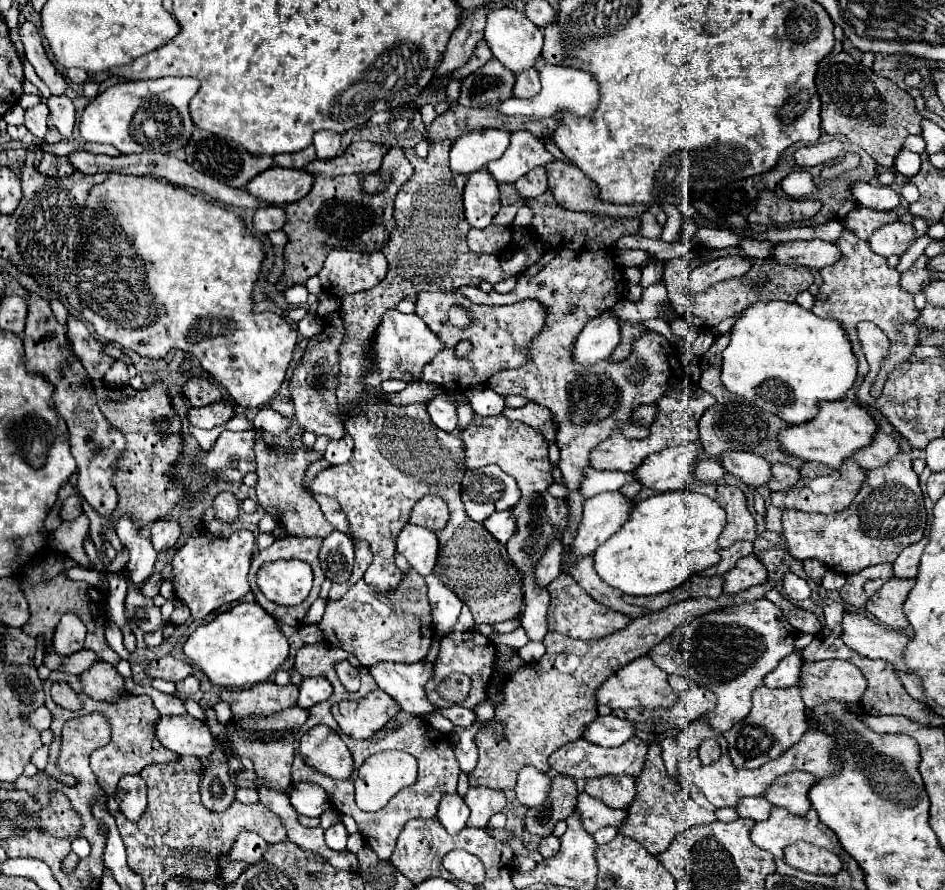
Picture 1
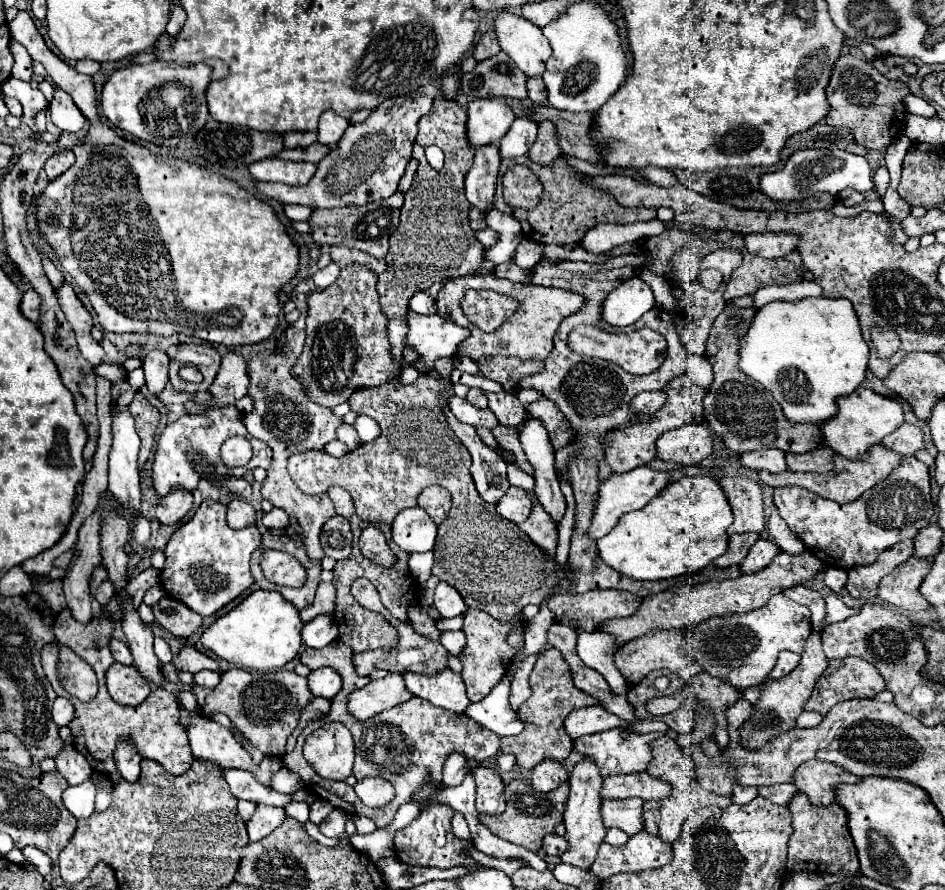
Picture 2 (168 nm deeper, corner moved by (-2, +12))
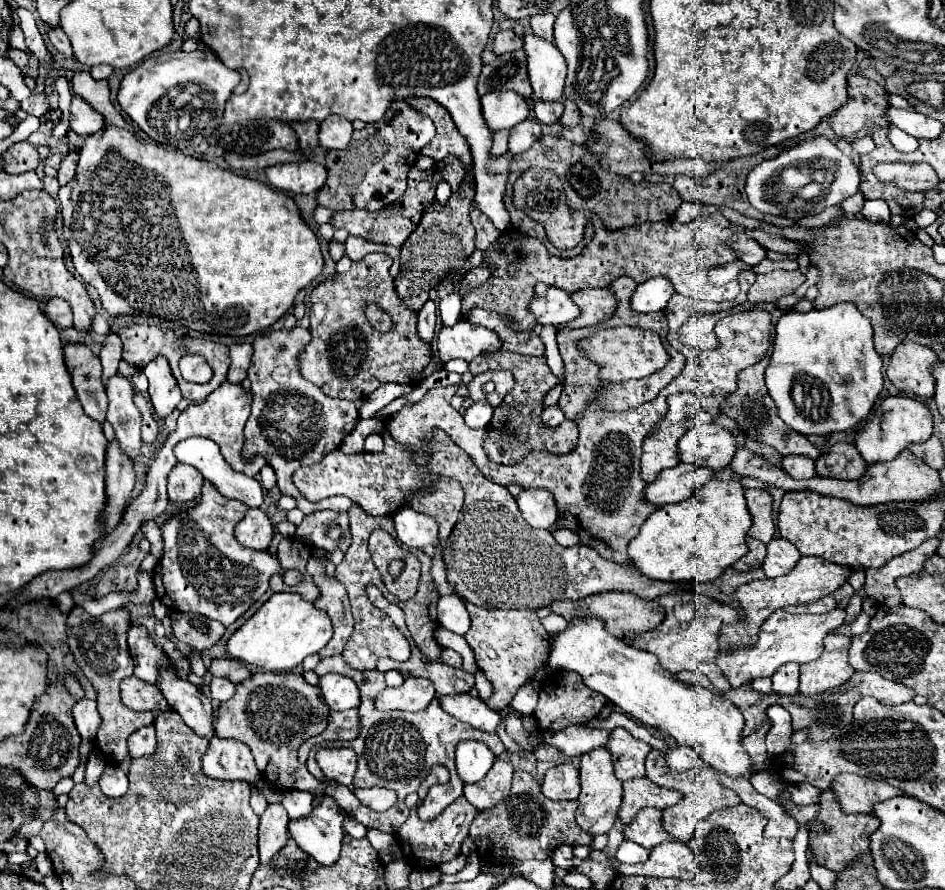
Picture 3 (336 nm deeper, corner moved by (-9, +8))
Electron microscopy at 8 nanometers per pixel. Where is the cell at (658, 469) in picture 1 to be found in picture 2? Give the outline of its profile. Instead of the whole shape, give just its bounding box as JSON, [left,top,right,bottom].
[656,424,712,466]

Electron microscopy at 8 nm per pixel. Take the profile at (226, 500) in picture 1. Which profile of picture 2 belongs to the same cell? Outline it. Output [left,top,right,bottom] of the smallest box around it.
[228,498,256,530]

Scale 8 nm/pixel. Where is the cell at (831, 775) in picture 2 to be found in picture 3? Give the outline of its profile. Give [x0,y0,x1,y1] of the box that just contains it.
[833,774,905,814]

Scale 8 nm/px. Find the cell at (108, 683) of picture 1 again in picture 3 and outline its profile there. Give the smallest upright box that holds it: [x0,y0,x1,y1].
[121,676,171,712]

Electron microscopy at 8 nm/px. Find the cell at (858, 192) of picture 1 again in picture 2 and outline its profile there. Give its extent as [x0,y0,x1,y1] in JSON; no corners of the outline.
[760,148,874,202]

